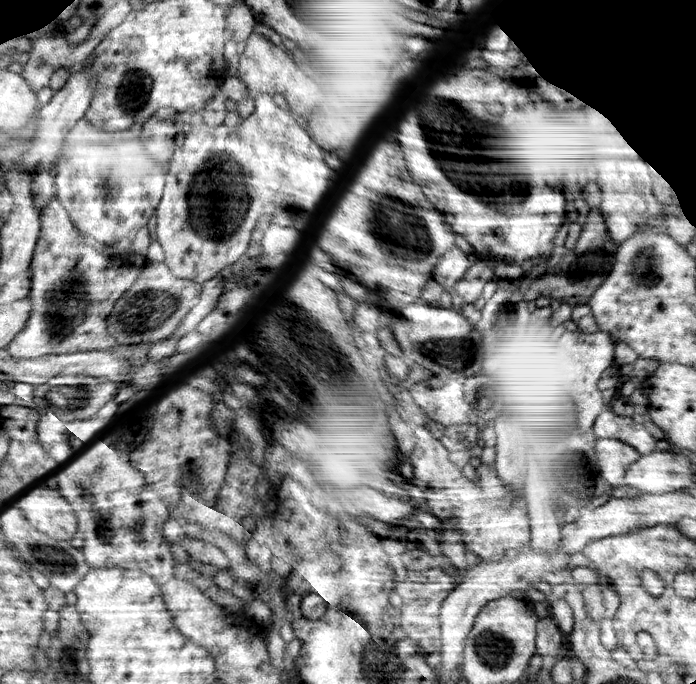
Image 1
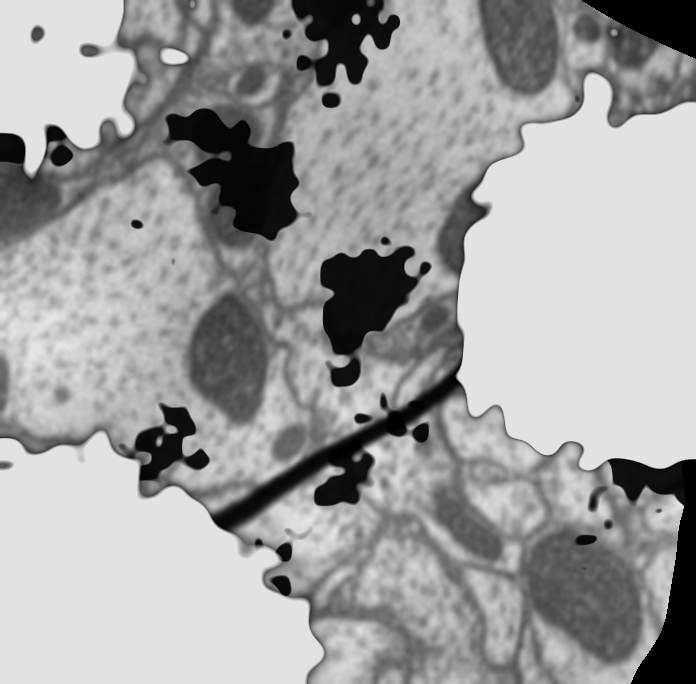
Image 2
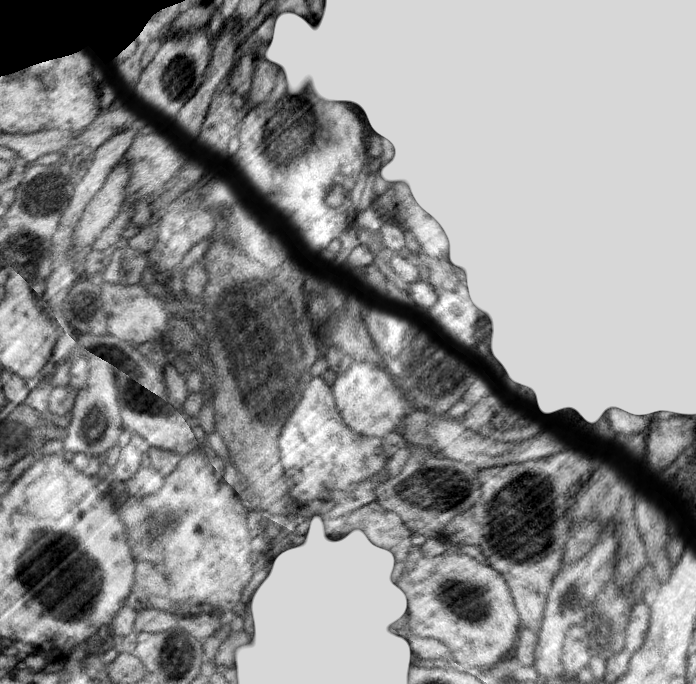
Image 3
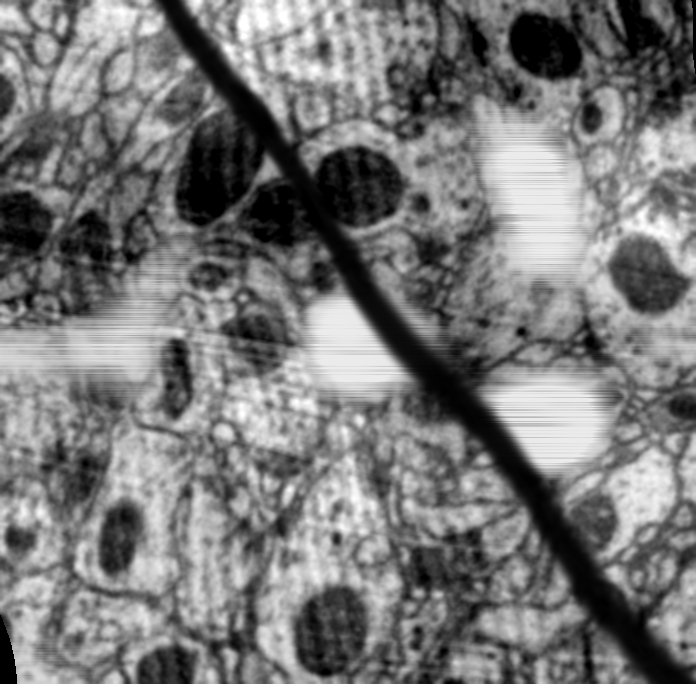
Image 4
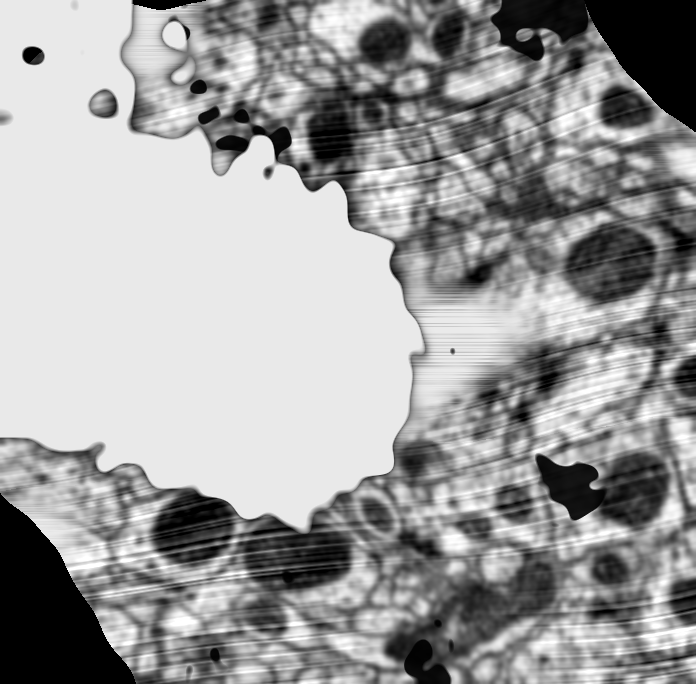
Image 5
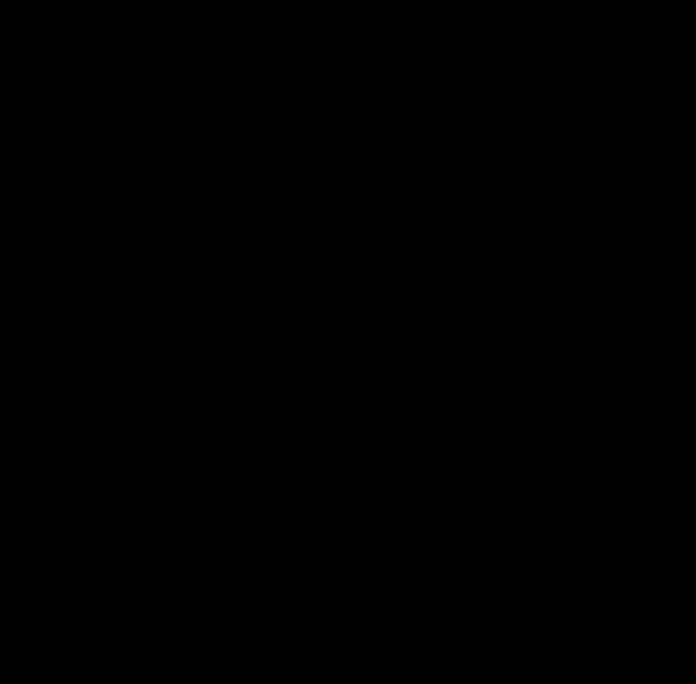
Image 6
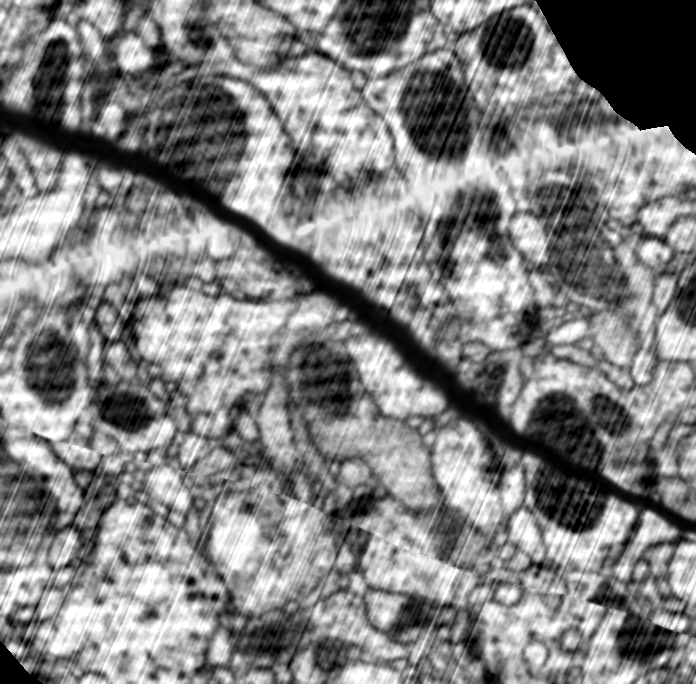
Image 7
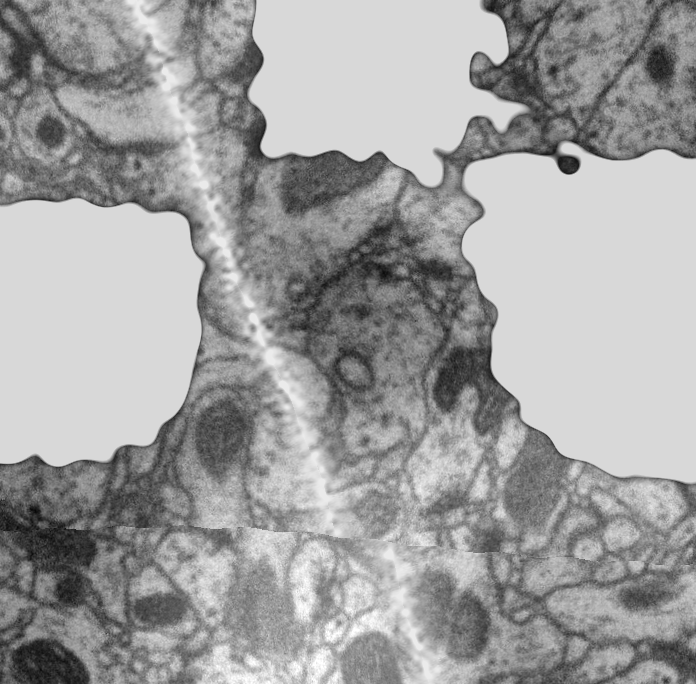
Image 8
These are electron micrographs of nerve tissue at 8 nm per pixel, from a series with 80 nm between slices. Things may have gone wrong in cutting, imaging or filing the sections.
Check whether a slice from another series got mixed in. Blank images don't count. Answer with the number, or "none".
2

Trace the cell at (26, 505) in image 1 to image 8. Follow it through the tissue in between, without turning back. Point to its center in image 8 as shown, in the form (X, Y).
(513, 436)

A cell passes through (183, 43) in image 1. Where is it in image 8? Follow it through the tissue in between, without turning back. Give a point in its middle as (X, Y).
(214, 680)

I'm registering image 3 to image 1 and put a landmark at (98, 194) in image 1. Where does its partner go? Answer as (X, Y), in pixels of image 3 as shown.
(473, 602)

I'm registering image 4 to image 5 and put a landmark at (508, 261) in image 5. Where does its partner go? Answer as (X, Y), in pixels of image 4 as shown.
(386, 515)

